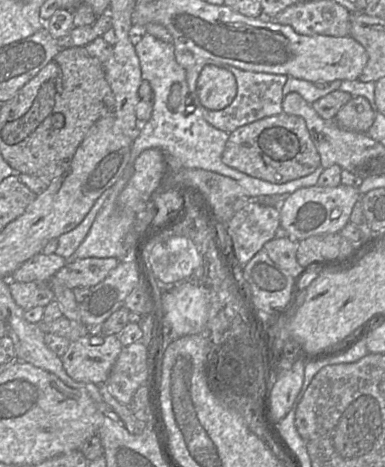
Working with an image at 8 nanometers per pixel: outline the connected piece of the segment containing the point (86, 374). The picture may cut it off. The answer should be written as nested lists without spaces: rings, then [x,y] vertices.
[[[93,329],[88,335],[71,342],[65,354],[61,357],[66,373],[76,382],[84,384],[105,384],[111,369],[123,346],[118,335],[106,336]]]

